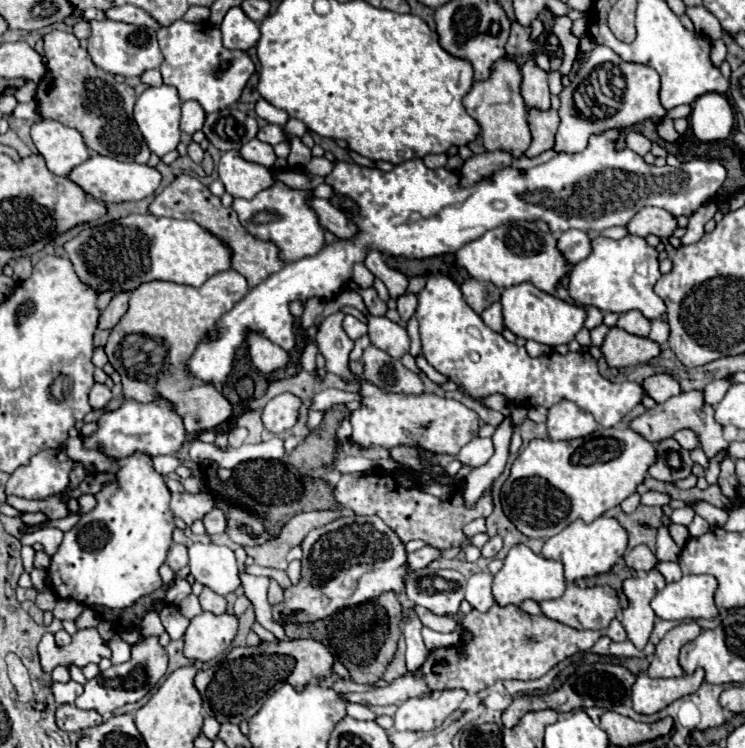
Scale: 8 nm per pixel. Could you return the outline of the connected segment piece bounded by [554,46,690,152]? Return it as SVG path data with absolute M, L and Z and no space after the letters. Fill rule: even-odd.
M596 46L576 72L570 86L560 94L560 128L556 134L556 152L582 152L588 144L588 136L604 132L608 128L626 128L642 120L678 120L690 114L690 106L680 106L666 110L658 98L660 76L654 68L644 64L624 62L608 46ZM600 84L610 84L610 94L606 96L600 90Z

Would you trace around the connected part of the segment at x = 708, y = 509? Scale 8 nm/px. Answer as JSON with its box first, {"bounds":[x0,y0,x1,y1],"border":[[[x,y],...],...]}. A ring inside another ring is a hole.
{"bounds":[692,502,728,528],"border":[[[696,502],[692,508],[696,510],[698,516],[702,516],[702,518],[704,518],[710,526],[714,526],[714,528],[724,526],[726,520],[728,520],[728,512],[726,512],[726,510],[716,508],[716,506],[710,506],[710,504],[706,504],[706,502]]]}

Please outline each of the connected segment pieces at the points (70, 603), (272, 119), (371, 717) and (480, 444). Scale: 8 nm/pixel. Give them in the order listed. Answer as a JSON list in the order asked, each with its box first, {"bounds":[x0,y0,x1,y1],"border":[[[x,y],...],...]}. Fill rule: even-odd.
[{"bounds":[54,600,84,620],"border":[[[58,600],[54,612],[54,618],[58,620],[76,620],[80,616],[80,612],[84,610],[84,604],[76,602],[76,600]]]},{"bounds":[254,100,288,124],"border":[[[258,100],[254,110],[256,110],[258,118],[264,118],[264,120],[270,122],[270,124],[284,124],[284,122],[288,120],[288,114],[286,114],[284,110],[280,110],[280,108],[268,104],[266,100]]]},{"bounds":[348,704,378,722],"border":[[[348,704],[348,714],[356,720],[366,720],[366,722],[374,722],[378,718],[370,708],[360,706],[360,704]]]},{"bounds":[458,438,494,466],"border":[[[472,438],[460,452],[458,452],[458,460],[462,464],[468,464],[468,466],[482,466],[488,462],[488,458],[492,456],[494,452],[494,444],[492,444],[492,438]]]}]

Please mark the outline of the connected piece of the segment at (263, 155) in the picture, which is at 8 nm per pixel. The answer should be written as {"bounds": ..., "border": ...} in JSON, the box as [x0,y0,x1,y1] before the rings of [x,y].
{"bounds":[238,138,276,168],"border":[[[258,138],[250,140],[248,144],[244,144],[244,146],[238,150],[238,154],[240,154],[244,160],[254,162],[254,164],[260,164],[260,166],[264,166],[264,168],[274,168],[274,162],[276,162],[276,154],[274,154],[272,146],[260,142]]]}

